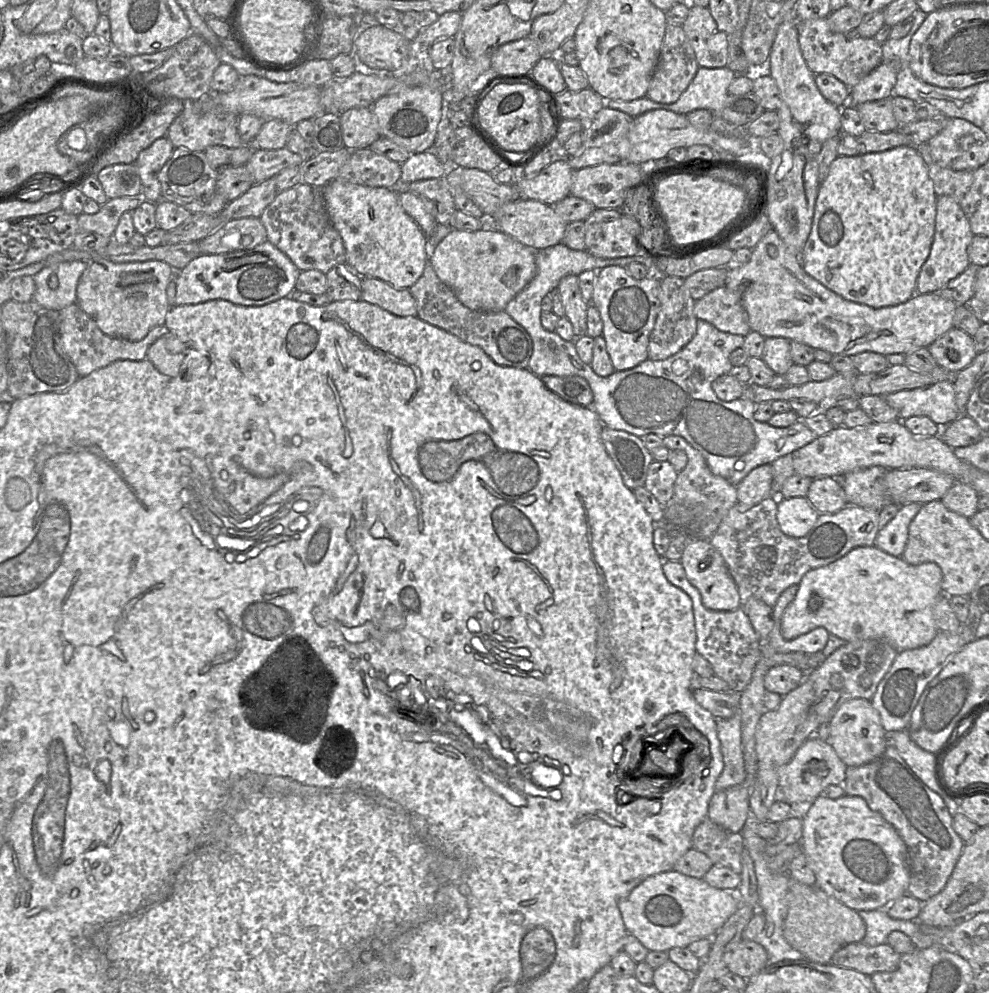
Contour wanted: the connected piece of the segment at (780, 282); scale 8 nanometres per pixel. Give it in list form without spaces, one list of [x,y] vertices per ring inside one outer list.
[[[774,229],[768,231],[752,249],[748,263],[731,264],[727,267],[728,274],[724,286],[739,293],[742,306],[748,314],[751,331],[765,338],[786,338],[806,344],[813,349],[827,351],[832,355],[851,357],[862,352],[875,352],[887,356],[906,354],[916,348],[927,348],[954,327],[953,317],[957,304],[936,293],[916,293],[905,303],[881,308],[872,308],[842,298],[804,271],[799,255],[785,245]]]

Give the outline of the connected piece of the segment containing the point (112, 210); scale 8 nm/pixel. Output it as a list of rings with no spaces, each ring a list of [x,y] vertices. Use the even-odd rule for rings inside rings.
[[[120,197],[109,199],[95,214],[78,215],[79,231],[97,233],[112,238],[121,215],[133,212],[144,200],[142,197]]]

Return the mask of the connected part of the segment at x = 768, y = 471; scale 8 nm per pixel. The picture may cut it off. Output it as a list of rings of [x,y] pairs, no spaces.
[[[771,464],[754,468],[737,486],[740,505],[753,506],[771,496],[773,472]]]

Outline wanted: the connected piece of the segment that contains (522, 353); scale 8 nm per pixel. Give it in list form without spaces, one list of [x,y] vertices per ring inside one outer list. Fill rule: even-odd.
[[[430,263],[423,274],[409,288],[417,306],[417,316],[434,326],[457,336],[462,341],[481,348],[496,364],[526,369],[533,353],[533,342],[529,333],[504,310],[500,312],[474,311],[464,306],[453,290],[437,276]]]

